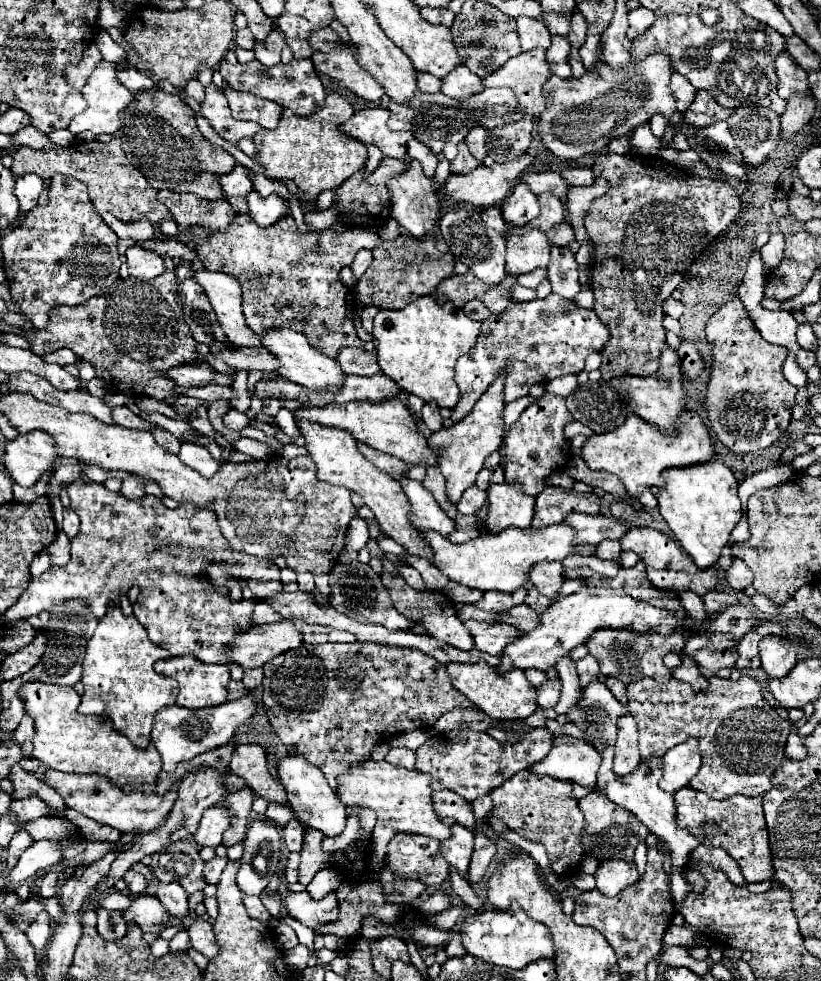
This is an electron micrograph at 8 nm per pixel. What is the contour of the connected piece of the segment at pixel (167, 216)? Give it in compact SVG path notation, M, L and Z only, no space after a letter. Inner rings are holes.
M115 138L107 144L103 142L75 142L71 146L57 146L57 144L47 144L43 150L31 150L31 148L17 148L13 154L13 166L11 174L15 178L25 176L25 174L37 174L41 178L51 178L55 172L75 176L83 180L89 188L91 202L95 210L101 212L111 212L115 218L121 222L137 222L141 218L149 220L153 224L155 234L161 234L161 222L163 220L173 220L171 212L167 210L165 204L157 200L157 194L153 186L145 180L145 176L127 162L125 152L121 150L121 140Z

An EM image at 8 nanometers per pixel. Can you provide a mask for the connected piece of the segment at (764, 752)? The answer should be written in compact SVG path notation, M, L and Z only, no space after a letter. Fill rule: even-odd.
M741 676L737 682L709 678L709 686L705 690L693 690L689 684L675 678L667 684L653 682L653 678L643 678L627 686L627 696L629 712L639 724L639 750L642 760L651 756L662 757L679 742L685 742L687 738L697 738L703 754L703 764L699 774L689 782L693 790L701 790L715 800L725 800L735 794L759 796L771 790L771 776L779 762L785 758L785 742L791 726L761 696L761 686L757 680L749 676Z

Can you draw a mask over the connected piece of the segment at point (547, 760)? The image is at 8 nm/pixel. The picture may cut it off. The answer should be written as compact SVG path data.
M557 734L553 736L553 748L549 754L543 760L531 764L529 772L537 774L539 778L551 776L557 780L577 782L581 786L595 786L599 766L601 754L593 746L579 738Z

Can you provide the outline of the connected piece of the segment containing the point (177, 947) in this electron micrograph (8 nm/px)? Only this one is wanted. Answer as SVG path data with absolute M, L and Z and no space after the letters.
M185 930L177 932L173 936L173 940L169 942L169 948L171 948L171 952L187 952L189 950L189 936L187 936L187 932Z

